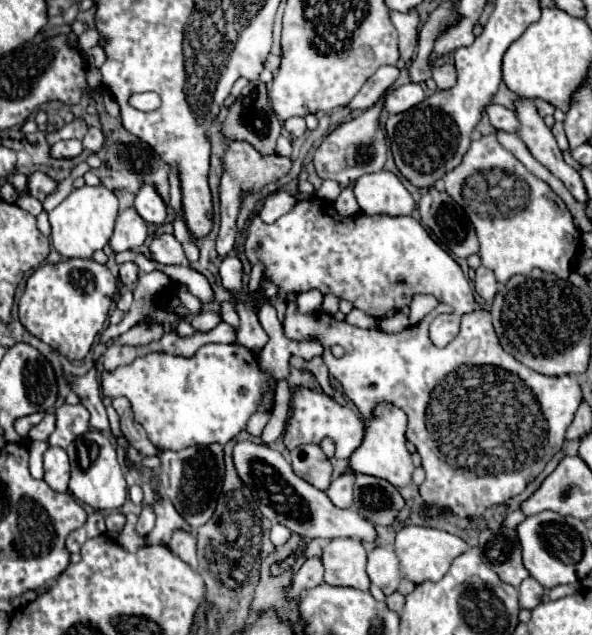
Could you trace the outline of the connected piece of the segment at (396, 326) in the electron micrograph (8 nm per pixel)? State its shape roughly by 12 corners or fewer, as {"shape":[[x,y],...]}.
{"shape":[[397,312],[379,322],[387,333],[397,333],[409,327],[408,317]]}

